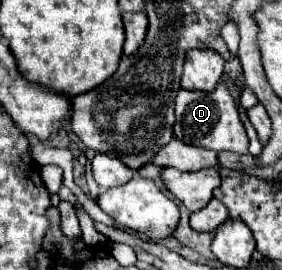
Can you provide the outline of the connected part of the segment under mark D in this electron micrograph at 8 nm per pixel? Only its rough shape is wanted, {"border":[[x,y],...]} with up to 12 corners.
{"border":[[223,82],[181,90],[177,140],[247,154],[249,138]]}

